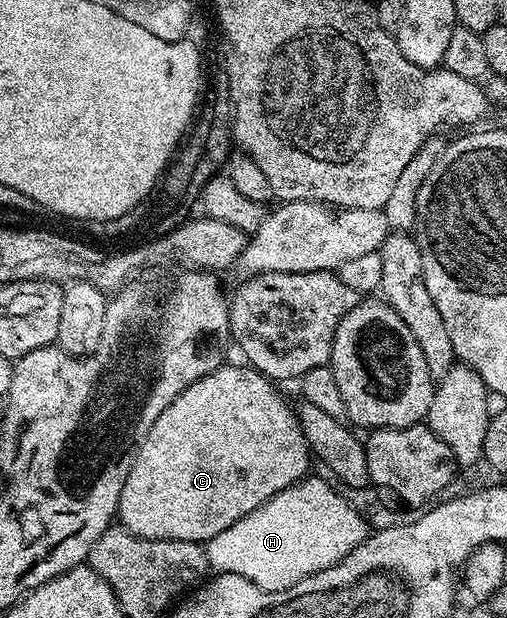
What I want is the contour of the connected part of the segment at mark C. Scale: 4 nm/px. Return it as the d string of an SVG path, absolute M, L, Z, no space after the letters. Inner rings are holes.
M229 364L213 370L205 378L193 382L193 386L189 386L184 392L177 394L177 398L173 398L173 402L169 402L169 406L165 406L165 410L161 410L157 422L153 422L153 426L149 426L145 438L135 449L133 466L129 470L129 478L125 478L125 490L121 490L117 513L118 523L122 527L128 528L135 536L150 540L206 542L217 534L221 534L221 530L229 530L229 526L233 526L233 522L241 522L241 518L245 518L245 514L253 514L253 510L257 510L257 506L261 506L269 498L273 498L273 494L285 490L290 484L296 484L298 480L304 479L312 471L311 446L307 443L302 426L299 425L296 409L287 405L286 398L275 389L278 387L266 376L262 376L260 372L256 372L250 366L238 368L235 364Z

